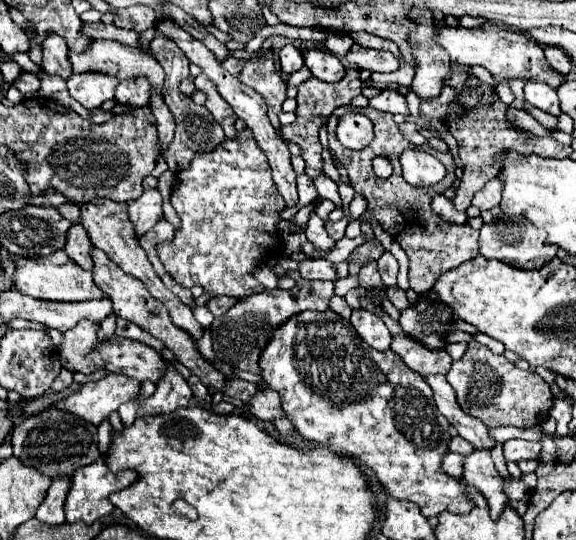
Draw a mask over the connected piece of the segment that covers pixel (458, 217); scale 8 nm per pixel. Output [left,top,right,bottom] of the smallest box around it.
[430,194,468,224]

